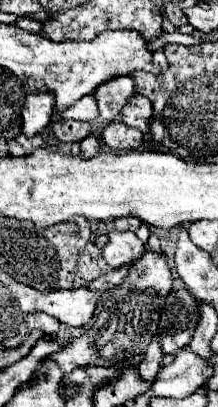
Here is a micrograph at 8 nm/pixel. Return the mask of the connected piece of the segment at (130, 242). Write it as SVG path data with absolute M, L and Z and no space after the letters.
M110 231L102 255L108 261L108 265L116 269L140 259L144 255L144 243L132 231Z

